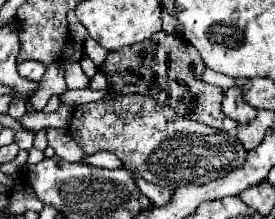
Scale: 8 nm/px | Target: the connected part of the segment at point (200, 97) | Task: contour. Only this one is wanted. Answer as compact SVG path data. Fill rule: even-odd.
M158 32L156 36L140 44L124 46L116 52L110 52L100 70L108 74L108 84L114 86L112 92L148 94L156 98L158 104L172 106L180 116L202 122L206 126L212 126L224 132L230 132L238 126L232 118L228 118L222 112L222 98L224 98L222 88L200 80L204 62L198 50L176 36L166 36L164 32Z

